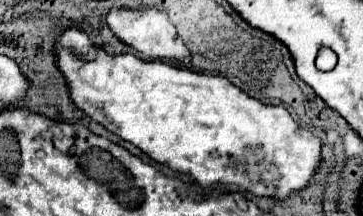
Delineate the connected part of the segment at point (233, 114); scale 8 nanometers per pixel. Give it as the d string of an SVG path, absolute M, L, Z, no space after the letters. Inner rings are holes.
M67 27L55 45L57 69L65 77L71 101L87 117L101 123L107 131L115 133L123 141L133 143L157 163L189 173L201 187L209 187L211 183L241 185L255 195L275 199L285 199L287 195L307 187L311 181L319 165L321 143L311 131L301 129L285 107L265 105L259 99L249 97L245 91L227 81L227 77L203 75L191 69L173 67L163 61L143 61L129 53L107 55L105 51L91 61L87 59L85 39L89 39L85 31L79 27ZM97 103L103 103L103 111L97 109Z

